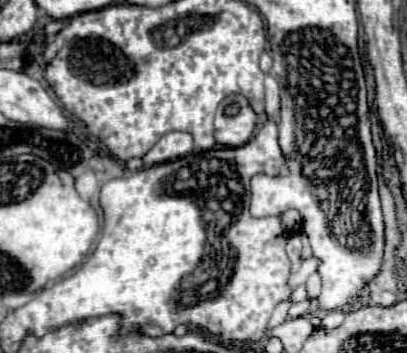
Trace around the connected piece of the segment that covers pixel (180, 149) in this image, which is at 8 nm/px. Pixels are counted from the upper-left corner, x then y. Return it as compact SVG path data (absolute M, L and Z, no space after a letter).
M172 131L160 137L160 141L142 157L144 165L156 165L164 161L174 161L180 157L186 157L192 151L192 135L190 133L180 133Z

